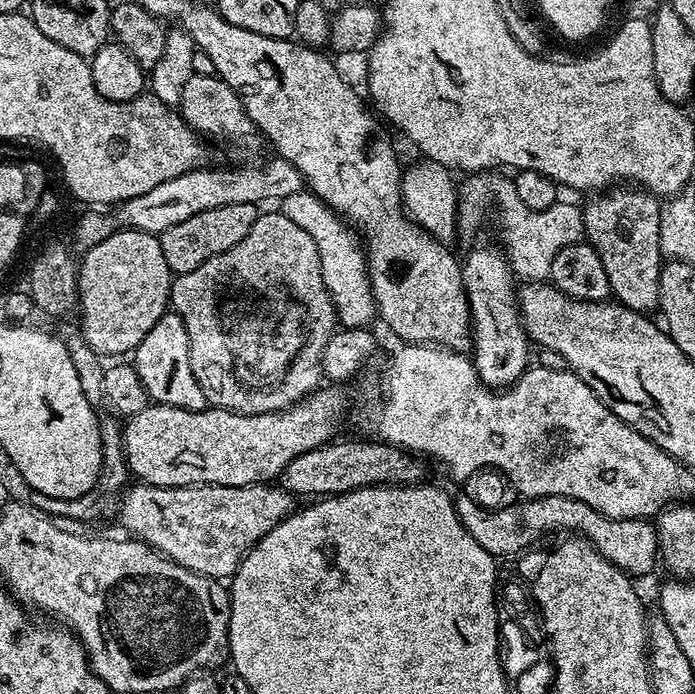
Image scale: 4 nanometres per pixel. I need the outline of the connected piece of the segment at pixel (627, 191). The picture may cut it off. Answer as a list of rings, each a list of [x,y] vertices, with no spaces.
[[[612,186],[596,198],[583,205],[584,234],[606,266],[611,295],[630,310],[655,313],[660,306],[661,201],[639,186]]]

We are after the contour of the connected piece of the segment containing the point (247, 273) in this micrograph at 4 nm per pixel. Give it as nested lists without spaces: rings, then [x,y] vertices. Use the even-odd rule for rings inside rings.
[[[283,211],[268,212],[265,216],[264,213],[257,215],[254,226],[250,226],[250,234],[246,234],[246,238],[242,238],[242,242],[238,242],[238,246],[230,246],[230,250],[226,250],[226,254],[218,254],[214,258],[202,262],[202,266],[198,266],[198,270],[179,273],[172,281],[170,304],[186,326],[186,334],[190,342],[190,370],[194,370],[194,378],[198,382],[198,386],[202,386],[211,407],[241,412],[247,416],[281,412],[282,409],[296,404],[321,387],[322,354],[326,350],[326,342],[330,342],[332,333],[338,328],[336,306],[326,290],[326,282],[322,282],[322,262],[318,258],[318,246],[314,246],[314,238],[310,238],[310,234],[306,234],[306,230],[302,230],[302,226],[290,222],[290,218],[286,218]]]

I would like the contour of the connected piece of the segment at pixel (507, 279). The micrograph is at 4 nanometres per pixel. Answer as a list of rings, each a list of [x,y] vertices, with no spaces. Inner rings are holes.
[[[499,247],[496,248],[474,249],[468,261],[463,261],[462,267],[468,314],[472,317],[470,344],[473,349],[476,347],[476,373],[487,388],[503,390],[511,388],[512,383],[528,371],[530,341],[520,316],[517,277],[507,255]]]

